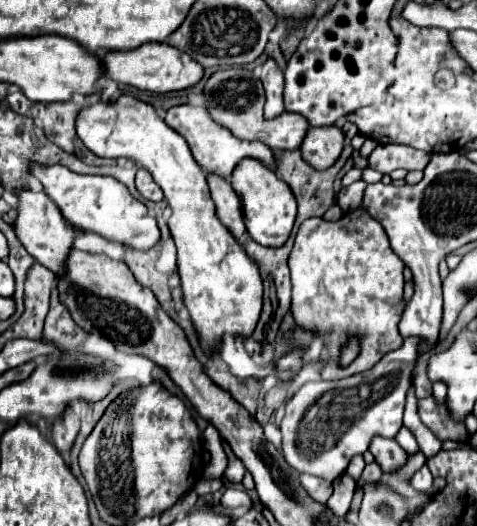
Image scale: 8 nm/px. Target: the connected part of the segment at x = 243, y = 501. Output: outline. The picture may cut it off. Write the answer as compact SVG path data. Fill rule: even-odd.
M229 487L221 498L222 505L228 510L240 508L251 509L253 502L250 496L245 491L240 491L234 487Z

